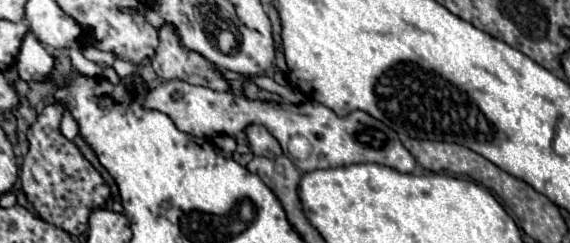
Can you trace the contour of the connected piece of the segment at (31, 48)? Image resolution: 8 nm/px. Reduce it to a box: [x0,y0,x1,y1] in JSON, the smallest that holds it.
[16,31,54,83]

